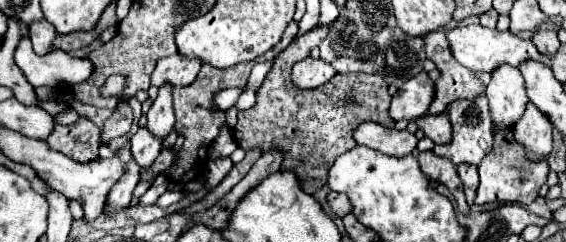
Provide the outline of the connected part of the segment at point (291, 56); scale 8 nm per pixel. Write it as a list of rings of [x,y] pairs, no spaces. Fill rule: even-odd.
[[[334,23],[310,29],[298,35],[276,59],[268,71],[262,87],[256,95],[256,105],[246,111],[238,111],[238,123],[234,129],[234,139],[244,151],[260,149],[262,153],[278,149],[284,153],[282,171],[296,173],[302,191],[314,193],[328,181],[328,169],[334,159],[356,145],[352,129],[362,121],[378,121],[386,127],[394,127],[390,117],[390,95],[388,83],[380,75],[366,73],[336,73],[326,85],[311,90],[301,90],[290,81],[290,67],[302,61],[310,51],[322,43]],[[356,83],[356,87],[354,87]],[[348,103],[348,107],[346,107]]]

